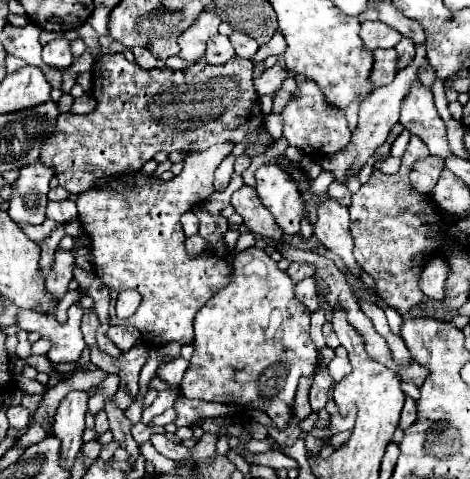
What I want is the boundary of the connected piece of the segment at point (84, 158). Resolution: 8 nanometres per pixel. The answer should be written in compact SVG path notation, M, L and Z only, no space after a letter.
M122 53L104 55L94 63L92 69L92 91L96 99L96 109L86 115L62 113L56 121L56 131L50 135L48 143L42 145L40 161L54 167L56 177L64 189L70 193L82 193L90 189L96 181L116 175L140 171L146 161L150 161L158 151L204 151L216 143L240 143L248 139L250 133L262 129L262 109L260 99L252 85L252 61L234 57L226 65L210 65L200 59L186 69L142 69L124 59Z

